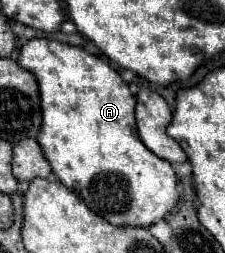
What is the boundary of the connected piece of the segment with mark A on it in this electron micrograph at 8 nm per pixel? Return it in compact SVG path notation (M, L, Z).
M47 38L29 40L21 48L21 56L17 62L33 72L39 80L43 108L43 128L39 132L39 144L59 182L79 192L93 212L115 226L143 228L155 224L157 220L163 220L167 214L173 212L179 202L177 176L173 172L173 166L143 148L143 142L135 132L137 98L135 94L131 94L121 74L109 66L109 62L89 54L81 46L69 46Z

